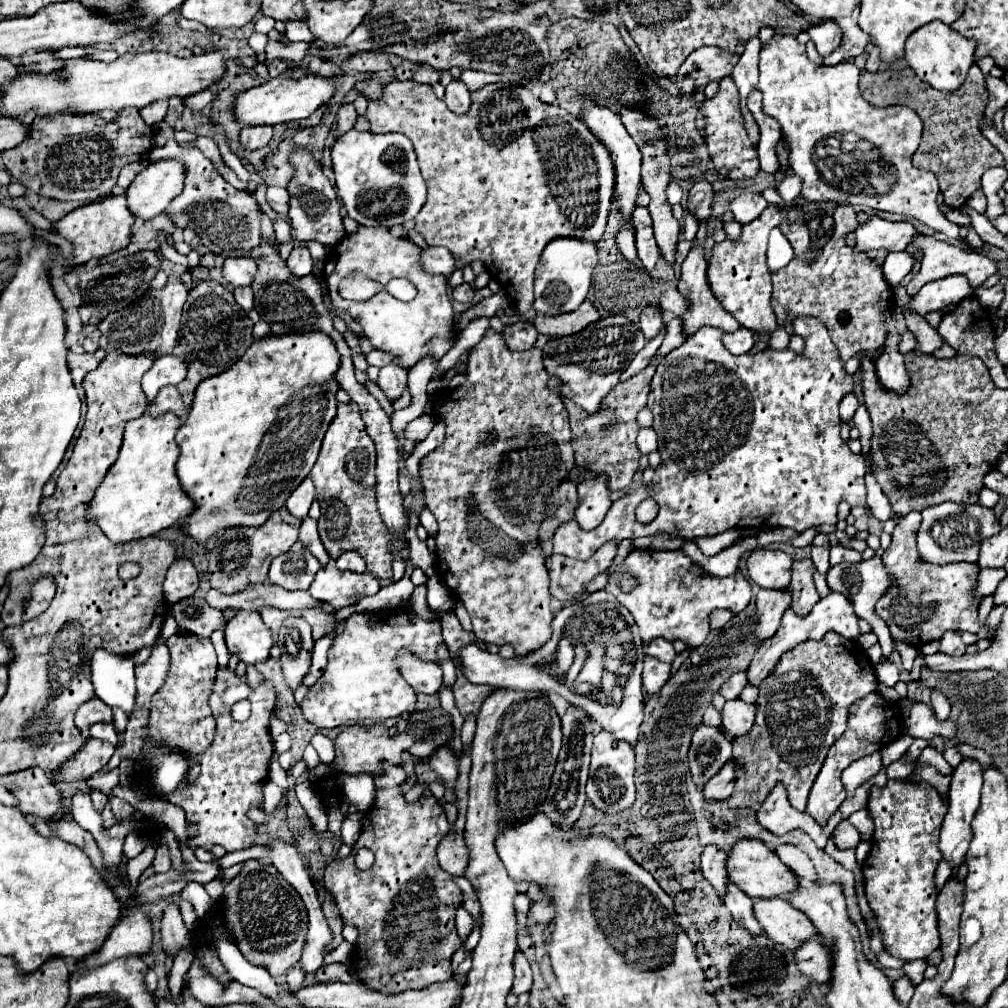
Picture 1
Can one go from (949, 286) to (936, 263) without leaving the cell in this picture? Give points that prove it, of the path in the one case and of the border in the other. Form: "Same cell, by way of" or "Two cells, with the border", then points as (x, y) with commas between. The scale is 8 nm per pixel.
Two cells, with the border (912, 296), (916, 295), (929, 282), (940, 280), (942, 277), (953, 276), (953, 274), (965, 275), (965, 278), (968, 278), (969, 284), (973, 288)

